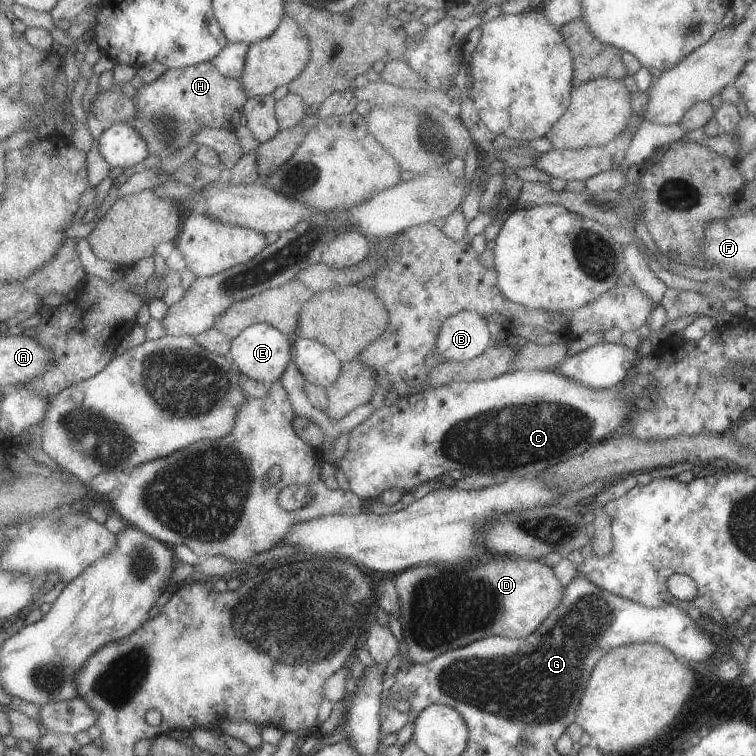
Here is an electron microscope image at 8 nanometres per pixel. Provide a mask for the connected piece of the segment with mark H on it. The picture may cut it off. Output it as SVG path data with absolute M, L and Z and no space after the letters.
M206 61L200 65L166 70L156 81L144 84L134 100L139 116L130 124L147 140L149 153L163 159L175 156L189 146L201 128L223 128L236 132L250 98L240 80L228 78L212 61Z

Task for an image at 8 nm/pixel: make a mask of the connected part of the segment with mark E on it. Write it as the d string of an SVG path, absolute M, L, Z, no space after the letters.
M258 323L245 328L240 336L231 342L231 355L236 366L247 377L271 384L282 379L289 362L294 360L293 341L287 334L267 323Z

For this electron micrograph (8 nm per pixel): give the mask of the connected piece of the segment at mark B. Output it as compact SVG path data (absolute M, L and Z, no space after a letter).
M461 311L446 320L438 338L438 352L447 360L472 361L493 343L488 319L473 311Z

